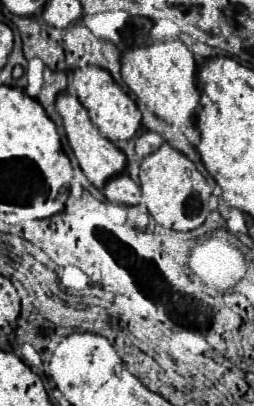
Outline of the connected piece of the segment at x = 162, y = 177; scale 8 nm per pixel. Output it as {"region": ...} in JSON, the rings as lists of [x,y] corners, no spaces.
{"region":[[[167,142],[161,148],[153,150],[149,156],[141,158],[139,164],[139,186],[141,186],[141,204],[147,206],[149,214],[165,228],[171,230],[193,230],[203,224],[207,216],[207,200],[211,194],[211,184],[187,160],[181,152],[171,148]]]}

